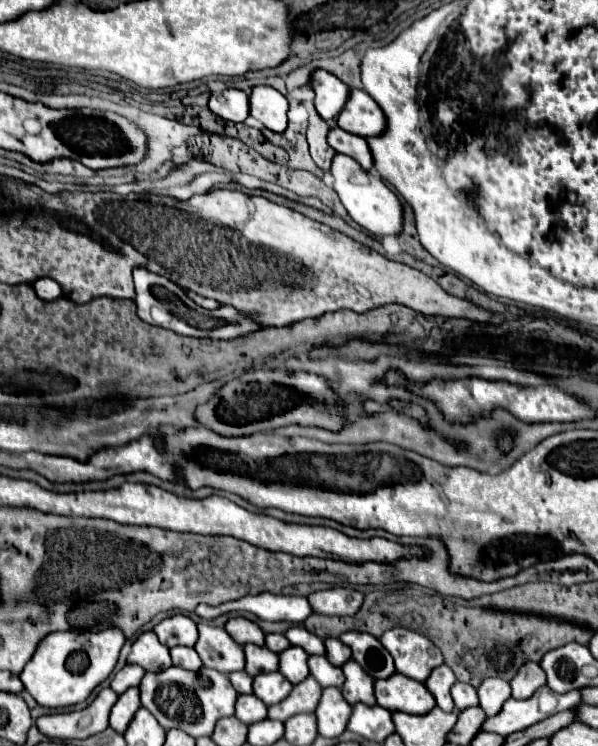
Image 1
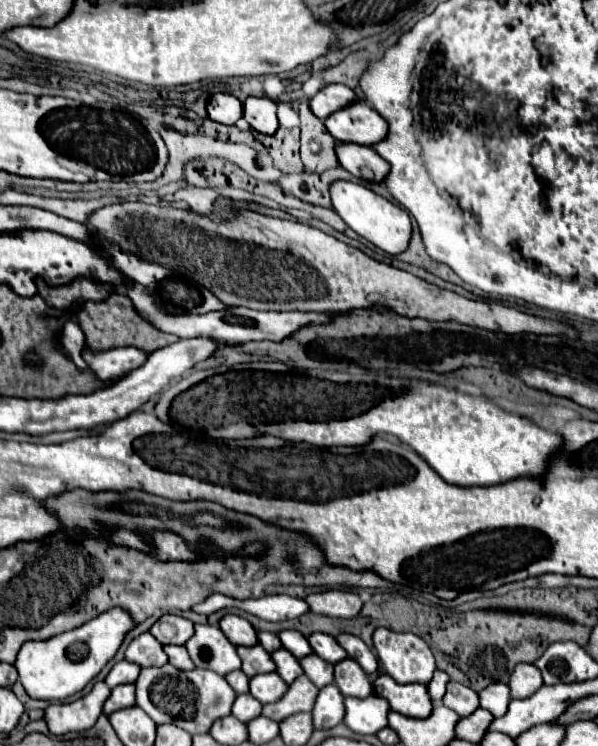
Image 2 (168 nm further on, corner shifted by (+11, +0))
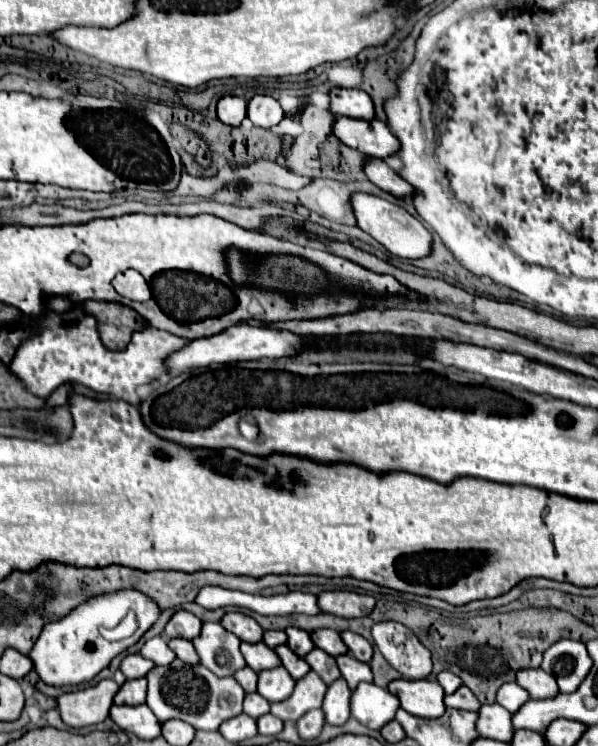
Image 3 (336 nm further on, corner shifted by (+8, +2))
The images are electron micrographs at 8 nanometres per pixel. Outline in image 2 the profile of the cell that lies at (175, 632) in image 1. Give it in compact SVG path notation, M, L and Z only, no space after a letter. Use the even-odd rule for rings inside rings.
M162 616L152 628L150 634L162 644L186 644L194 634L194 624L182 616Z

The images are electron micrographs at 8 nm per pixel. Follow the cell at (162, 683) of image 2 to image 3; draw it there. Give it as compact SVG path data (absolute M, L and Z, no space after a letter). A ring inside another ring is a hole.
M173 660L167 666L155 666L149 674L149 690L147 690L147 706L161 720L179 718L191 724L195 730L217 730L221 722L239 716L243 712L243 696L245 690L233 676L219 678L205 666L189 666L181 660Z

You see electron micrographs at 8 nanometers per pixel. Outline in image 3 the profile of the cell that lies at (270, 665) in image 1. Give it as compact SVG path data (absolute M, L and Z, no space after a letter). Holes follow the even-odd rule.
M243 642L243 644L241 644L241 652L243 652L243 658L245 658L247 666L249 666L251 670L255 670L255 672L281 666L281 660L279 660L279 656L275 654L275 650L267 648L267 644L263 644L263 642L257 642L257 644Z

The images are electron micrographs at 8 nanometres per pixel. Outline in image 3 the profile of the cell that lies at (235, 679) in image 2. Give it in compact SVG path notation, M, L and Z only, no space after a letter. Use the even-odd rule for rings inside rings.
M241 668L239 672L233 674L233 678L243 686L245 692L255 692L257 690L257 672L253 672L251 668Z

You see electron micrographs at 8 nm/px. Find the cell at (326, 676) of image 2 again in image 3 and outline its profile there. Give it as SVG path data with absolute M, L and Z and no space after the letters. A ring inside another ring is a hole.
M313 648L313 650L305 656L305 662L311 666L313 672L317 672L317 676L319 676L327 686L333 684L333 682L341 676L335 658L329 656L327 652L319 650L319 648Z

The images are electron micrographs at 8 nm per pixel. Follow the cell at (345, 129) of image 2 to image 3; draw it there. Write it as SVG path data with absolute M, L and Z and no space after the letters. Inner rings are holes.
M339 116L333 122L333 132L343 144L363 152L365 156L387 158L399 150L399 140L393 136L389 126L377 118L353 120Z

